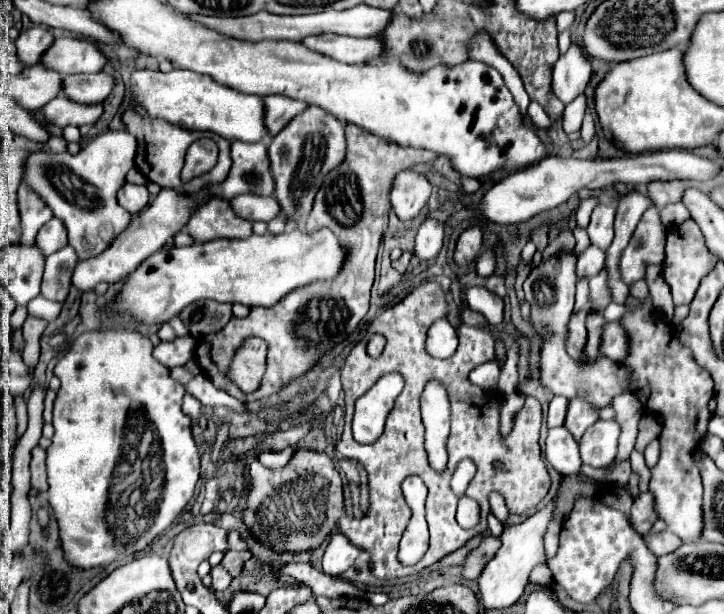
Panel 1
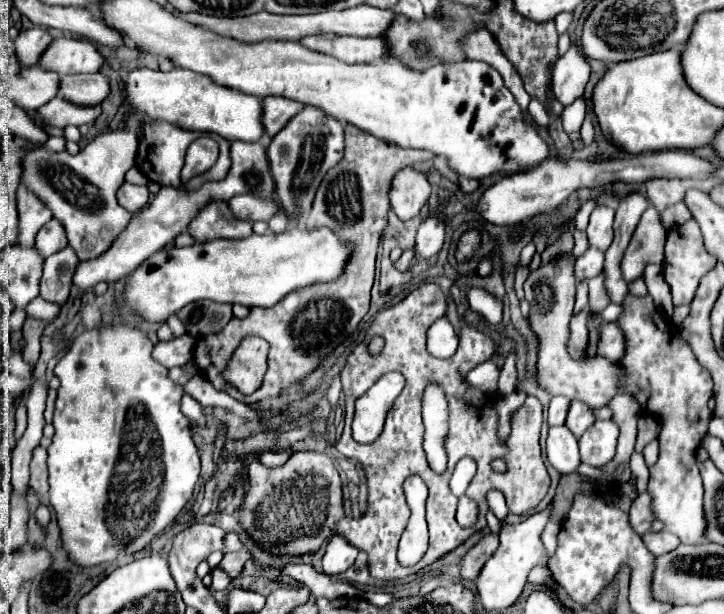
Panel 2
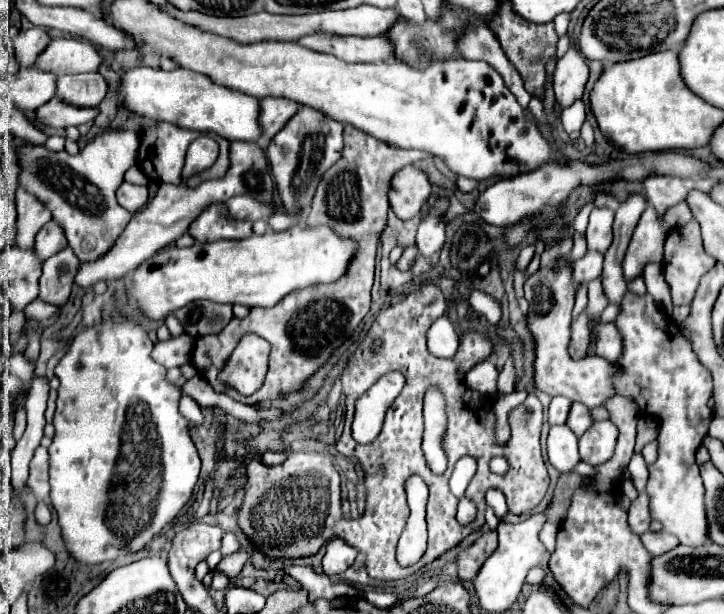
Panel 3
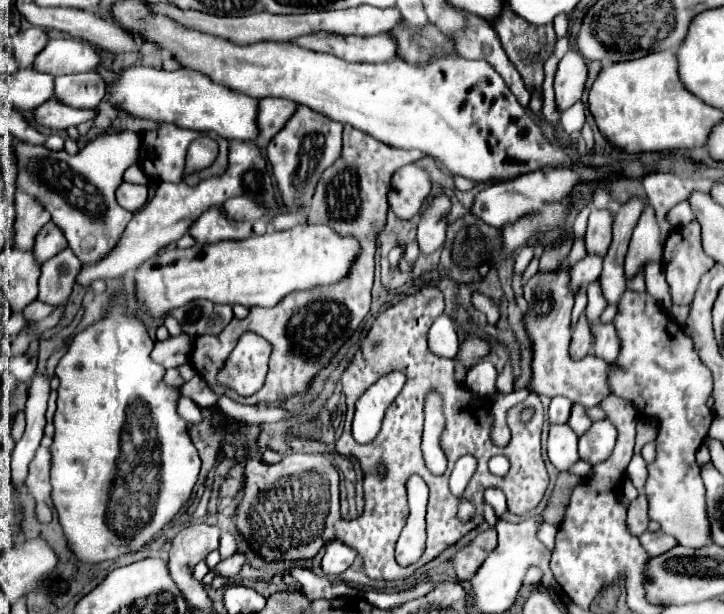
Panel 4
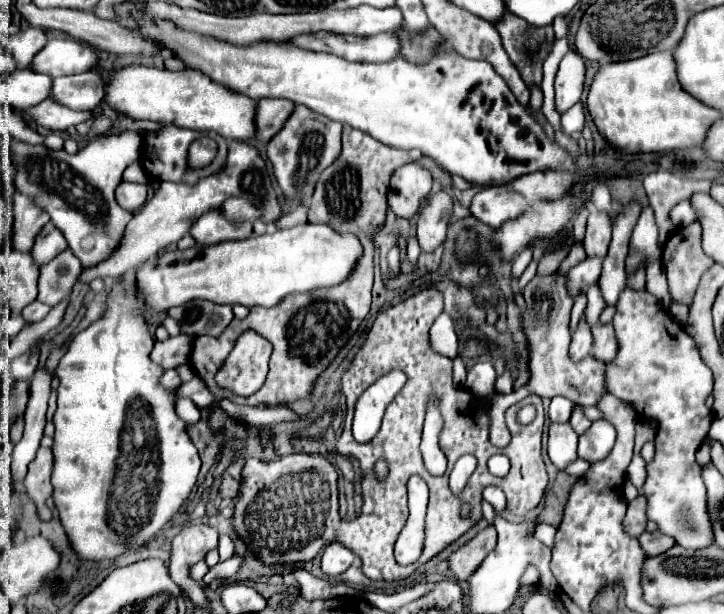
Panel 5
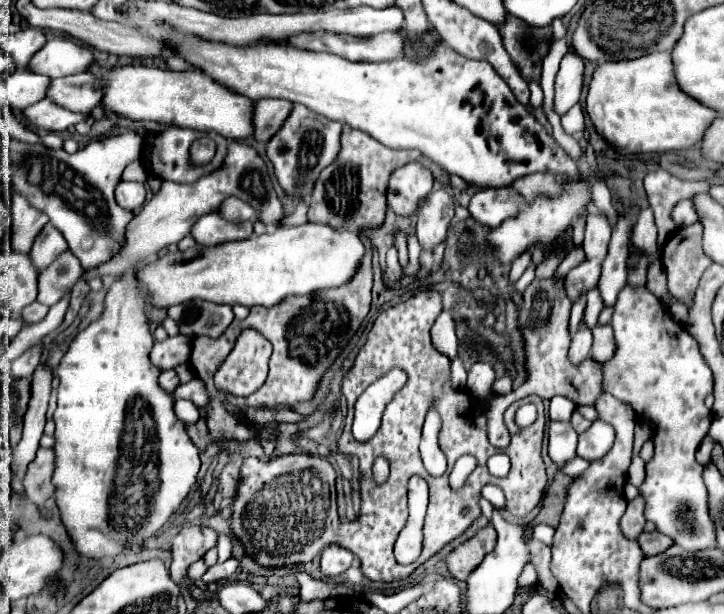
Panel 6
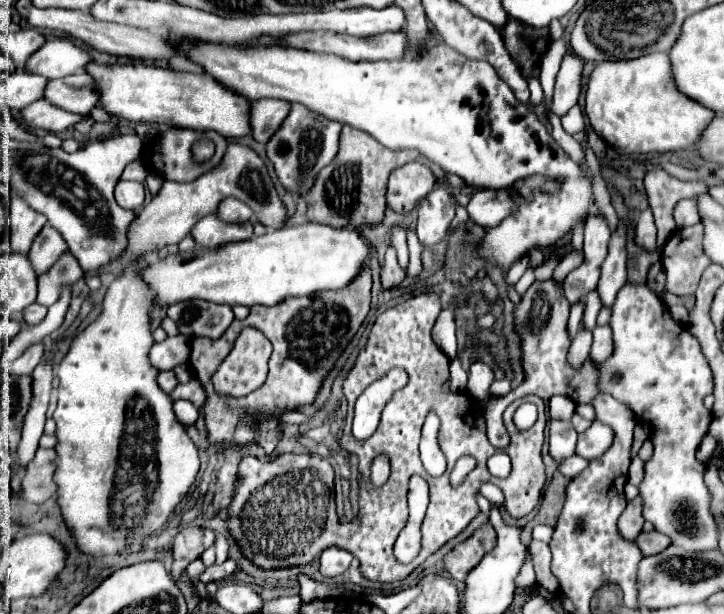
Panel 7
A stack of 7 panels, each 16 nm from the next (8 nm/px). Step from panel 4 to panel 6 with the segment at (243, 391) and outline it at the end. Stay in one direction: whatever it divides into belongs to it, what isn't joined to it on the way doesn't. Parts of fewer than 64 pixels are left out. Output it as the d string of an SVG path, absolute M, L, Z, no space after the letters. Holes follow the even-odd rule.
M246 328L228 358L222 362L214 376L214 384L220 392L232 396L248 396L258 390L268 374L268 358L272 354L272 344L268 338Z

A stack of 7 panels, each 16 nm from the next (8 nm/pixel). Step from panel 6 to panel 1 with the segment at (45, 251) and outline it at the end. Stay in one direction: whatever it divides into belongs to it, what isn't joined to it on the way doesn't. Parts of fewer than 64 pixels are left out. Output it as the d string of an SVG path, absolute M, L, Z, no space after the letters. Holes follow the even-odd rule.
M54 218L48 224L44 224L44 228L40 228L40 232L36 236L36 248L44 256L50 256L52 252L64 248L66 244L68 244L66 228L64 228L64 224L60 224L60 220L54 220Z

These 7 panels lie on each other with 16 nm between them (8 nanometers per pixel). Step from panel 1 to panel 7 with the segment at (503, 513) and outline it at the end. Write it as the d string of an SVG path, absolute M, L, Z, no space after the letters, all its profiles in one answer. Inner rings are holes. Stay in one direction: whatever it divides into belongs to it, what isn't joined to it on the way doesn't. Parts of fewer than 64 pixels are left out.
M482 482L482 486L480 486L480 494L484 496L484 498L488 498L492 504L496 504L496 506L502 506L504 504L504 496L502 496L502 492L500 492L500 488L498 486L494 486L494 484L490 484L490 482Z

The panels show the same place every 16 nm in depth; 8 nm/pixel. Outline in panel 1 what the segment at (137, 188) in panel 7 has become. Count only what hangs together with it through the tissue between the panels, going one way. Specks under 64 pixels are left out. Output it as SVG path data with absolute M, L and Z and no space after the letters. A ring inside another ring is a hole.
M124 184L118 192L118 202L122 208L126 208L130 214L136 214L146 208L148 204L148 188L146 186L136 186L136 184Z

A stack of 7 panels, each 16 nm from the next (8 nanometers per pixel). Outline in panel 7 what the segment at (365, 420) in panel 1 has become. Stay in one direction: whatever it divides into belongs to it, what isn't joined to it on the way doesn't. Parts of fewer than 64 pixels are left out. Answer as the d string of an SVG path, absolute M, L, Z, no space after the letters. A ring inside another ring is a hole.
M394 368L384 378L368 386L364 394L360 394L360 398L356 400L356 412L352 424L352 434L358 440L372 436L372 432L378 426L384 404L392 398L394 392L402 389L406 384L408 384L408 374L402 368Z

